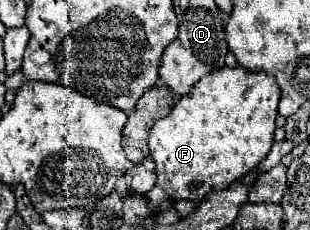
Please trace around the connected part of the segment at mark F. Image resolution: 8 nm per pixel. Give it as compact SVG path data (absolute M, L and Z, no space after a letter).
M223 67L205 75L189 95L171 109L165 119L159 119L149 133L149 155L157 165L157 185L173 199L201 201L211 191L229 187L235 179L251 173L271 151L277 119L279 87L267 73L251 73L245 67Z

